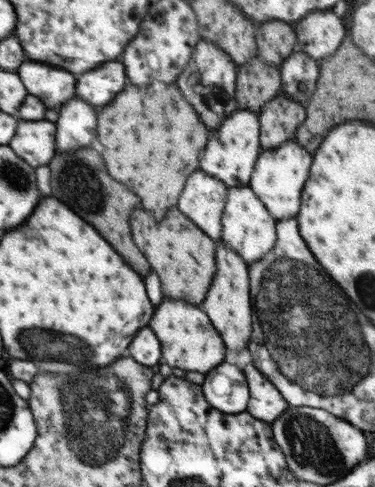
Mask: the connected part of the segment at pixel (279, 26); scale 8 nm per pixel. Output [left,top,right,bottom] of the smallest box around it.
[258,20,296,66]

